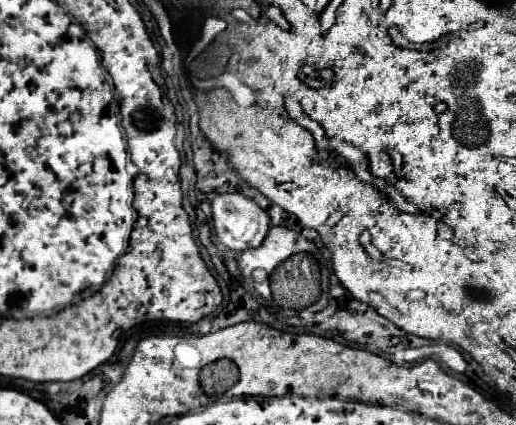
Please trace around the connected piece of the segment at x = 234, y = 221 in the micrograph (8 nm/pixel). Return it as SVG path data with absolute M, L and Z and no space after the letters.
M225 193L217 195L211 203L213 209L213 225L215 225L215 237L221 245L225 245L229 251L249 251L263 243L267 231L269 231L269 215L255 205L251 199L243 197L241 193Z

